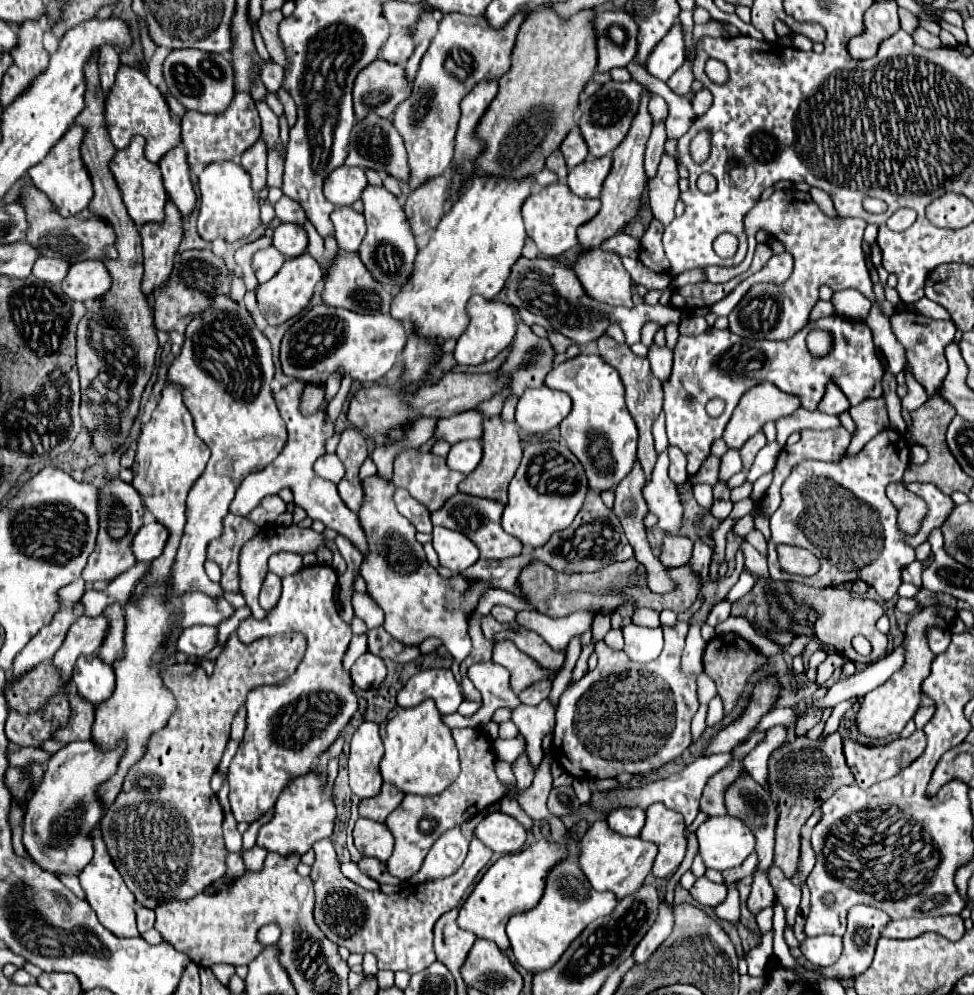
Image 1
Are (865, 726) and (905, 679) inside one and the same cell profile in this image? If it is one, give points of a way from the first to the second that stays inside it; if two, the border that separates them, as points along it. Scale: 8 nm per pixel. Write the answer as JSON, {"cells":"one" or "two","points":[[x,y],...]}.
{"cells":"one","points":[[886,702]]}

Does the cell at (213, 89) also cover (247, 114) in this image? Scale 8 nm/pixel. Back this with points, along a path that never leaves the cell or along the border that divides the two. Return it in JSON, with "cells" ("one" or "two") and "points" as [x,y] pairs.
{"cells":"two","points":[[187,109],[203,112],[206,114],[217,114],[223,112],[230,105],[232,98],[234,98],[235,96],[235,93]]}

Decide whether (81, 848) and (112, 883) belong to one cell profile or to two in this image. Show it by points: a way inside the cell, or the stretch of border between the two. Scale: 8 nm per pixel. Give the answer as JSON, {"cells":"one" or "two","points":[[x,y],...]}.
{"cells":"two","points":[[78,875],[93,858],[94,849],[93,843],[91,843],[90,832],[101,821]]}

